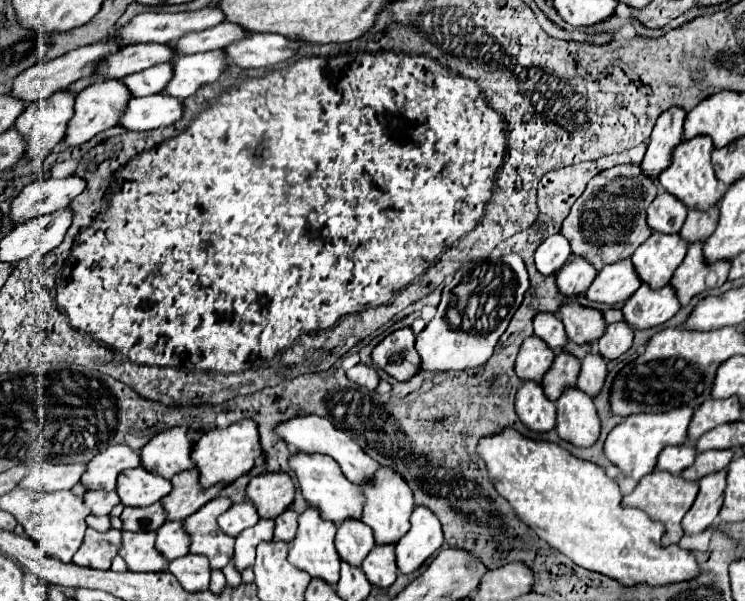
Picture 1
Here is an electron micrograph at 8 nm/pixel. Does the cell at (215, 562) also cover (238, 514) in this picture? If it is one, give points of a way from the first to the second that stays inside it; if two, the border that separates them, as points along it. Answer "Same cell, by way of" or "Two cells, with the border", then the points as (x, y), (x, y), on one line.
Two cells, with the border (233, 504), (231, 508), (228, 508), (226, 512), (218, 516), (217, 523), (224, 534), (235, 539)

